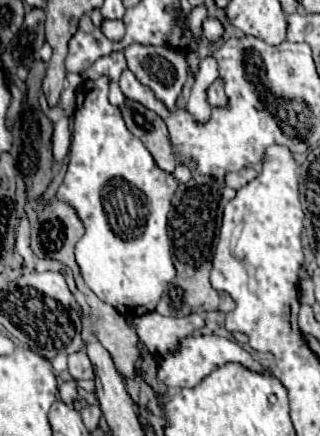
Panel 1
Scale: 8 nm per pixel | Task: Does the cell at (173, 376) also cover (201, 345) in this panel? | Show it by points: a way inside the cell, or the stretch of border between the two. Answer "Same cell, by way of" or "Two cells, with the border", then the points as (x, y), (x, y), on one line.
Same cell, by way of (175, 370), (195, 350)

